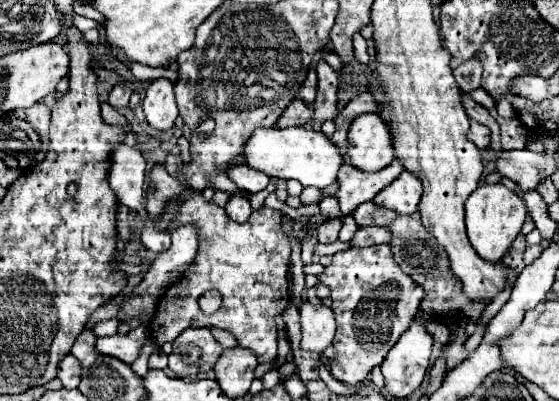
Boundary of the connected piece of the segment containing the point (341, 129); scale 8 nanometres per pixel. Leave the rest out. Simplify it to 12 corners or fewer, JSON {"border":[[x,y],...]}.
{"border":[[358,94],[336,116],[332,140],[348,148],[348,128],[360,114],[376,112],[374,94]]}

